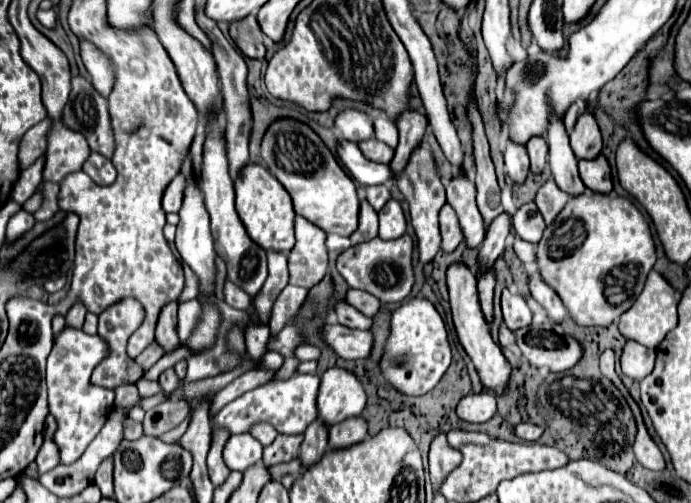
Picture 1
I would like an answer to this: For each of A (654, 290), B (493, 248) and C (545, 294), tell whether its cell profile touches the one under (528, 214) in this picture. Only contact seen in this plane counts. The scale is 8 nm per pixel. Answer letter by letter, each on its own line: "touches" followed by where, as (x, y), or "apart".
A: apart
B: touches (512, 224)
C: apart

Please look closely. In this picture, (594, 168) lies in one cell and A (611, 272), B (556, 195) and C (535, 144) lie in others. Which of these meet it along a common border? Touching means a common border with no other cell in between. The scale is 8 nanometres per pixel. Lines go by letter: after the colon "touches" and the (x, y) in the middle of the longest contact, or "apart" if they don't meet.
A: touches (598, 192)
B: apart
C: apart

